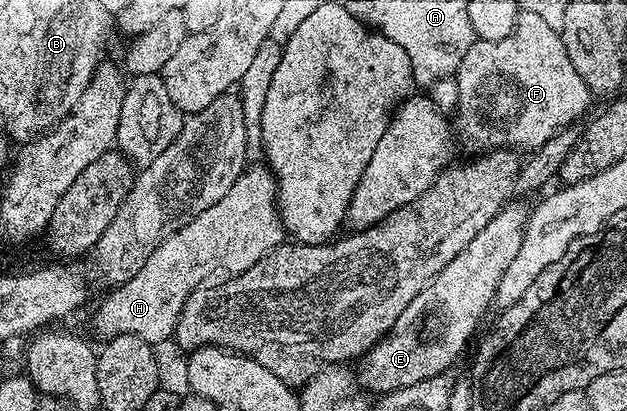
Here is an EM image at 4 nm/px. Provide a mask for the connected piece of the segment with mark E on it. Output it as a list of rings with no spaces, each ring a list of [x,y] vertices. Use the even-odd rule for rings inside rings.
[[[513,199],[503,210],[409,303],[386,336],[368,352],[360,362],[357,379],[360,386],[377,395],[391,393],[401,387],[423,382],[425,378],[442,376],[462,353],[472,337],[490,301],[494,302],[497,290],[509,263],[521,251],[521,239],[527,226],[528,206]]]

